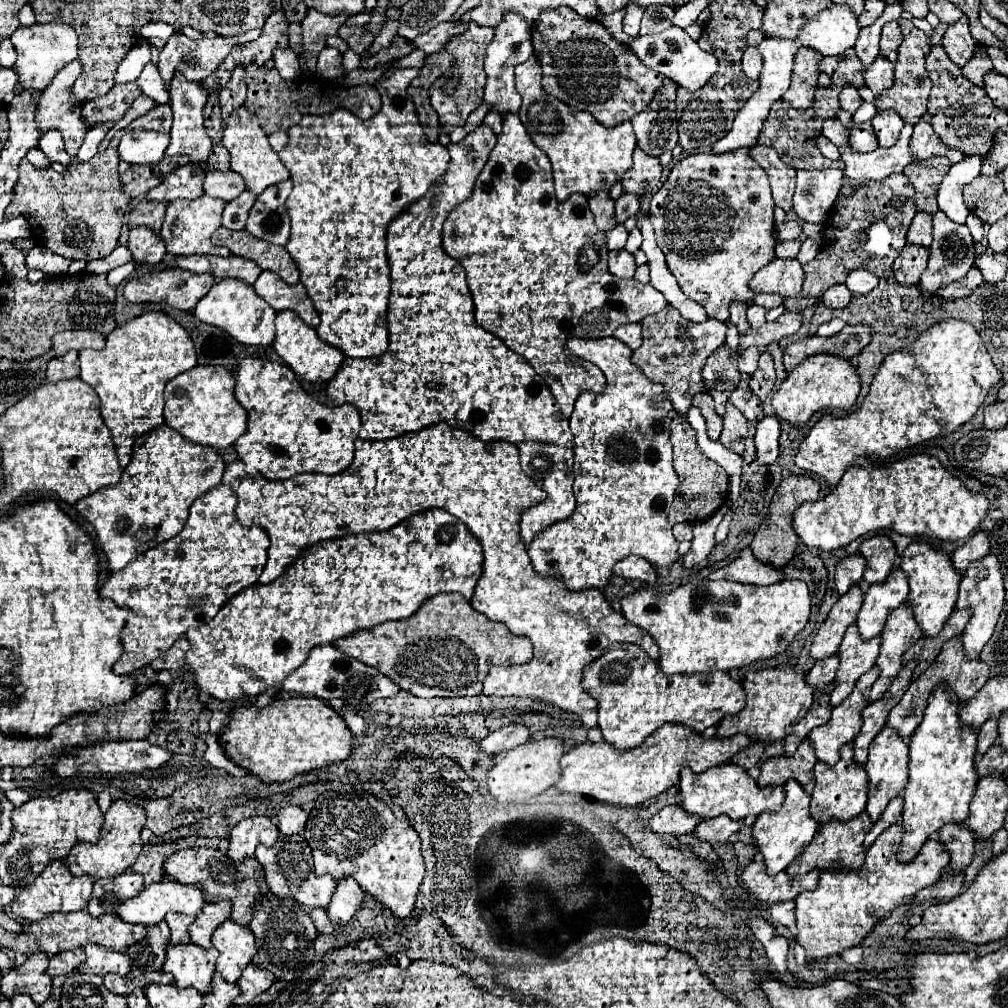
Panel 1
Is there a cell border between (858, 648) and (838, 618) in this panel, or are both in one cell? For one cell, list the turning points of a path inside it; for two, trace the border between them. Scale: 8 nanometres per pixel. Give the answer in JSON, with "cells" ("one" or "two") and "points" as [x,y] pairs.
{"cells":"two","points":[[837,655],[837,652],[839,651],[841,642],[843,641],[847,628],[851,626],[851,624],[856,623]]}

